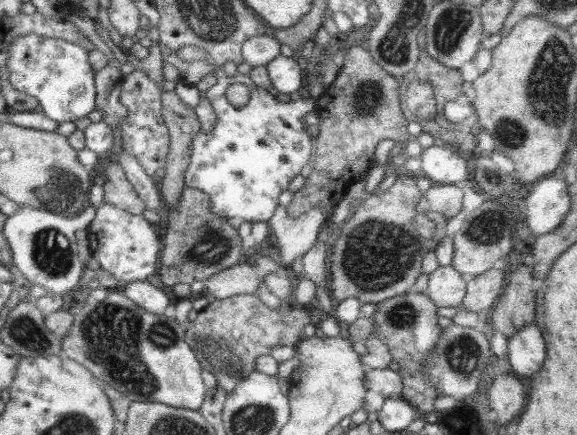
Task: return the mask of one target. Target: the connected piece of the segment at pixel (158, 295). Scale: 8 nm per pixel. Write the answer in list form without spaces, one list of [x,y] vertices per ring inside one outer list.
[[[148,280],[134,281],[121,284],[118,290],[122,291],[131,301],[154,314],[165,314],[171,305],[171,299],[165,292],[156,288]]]

